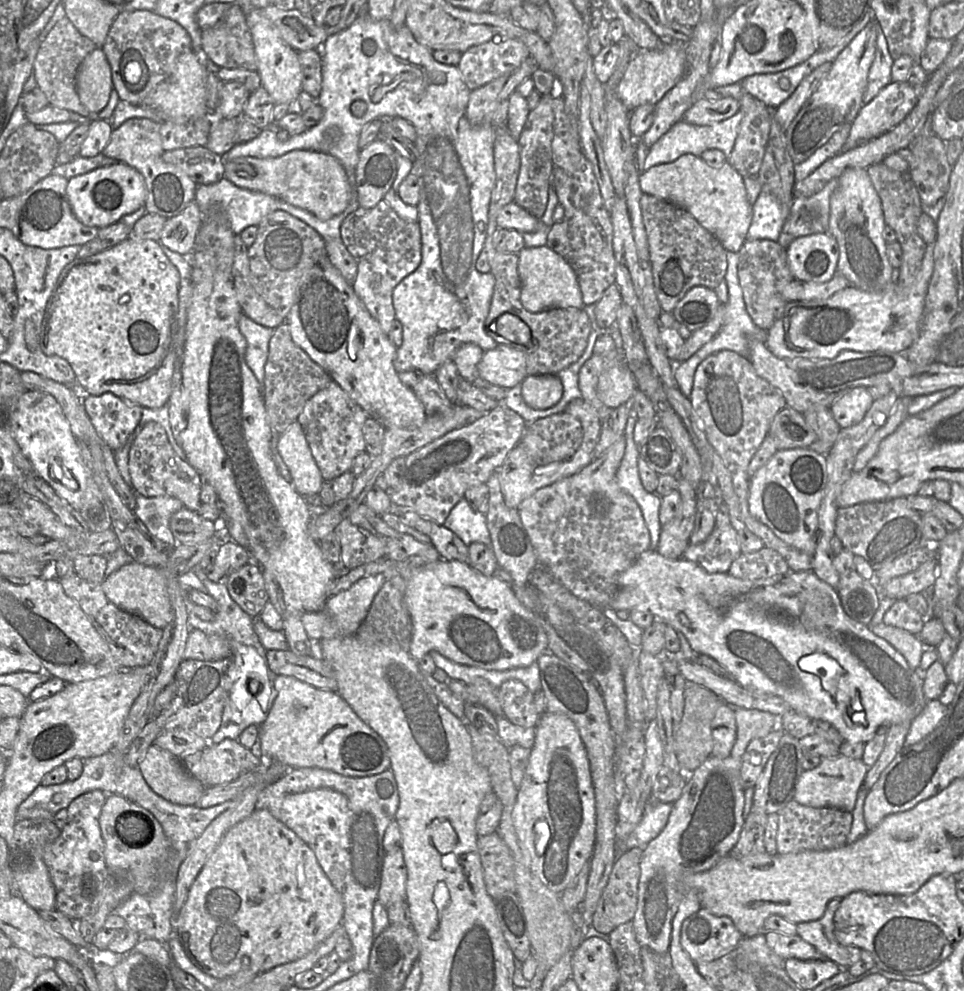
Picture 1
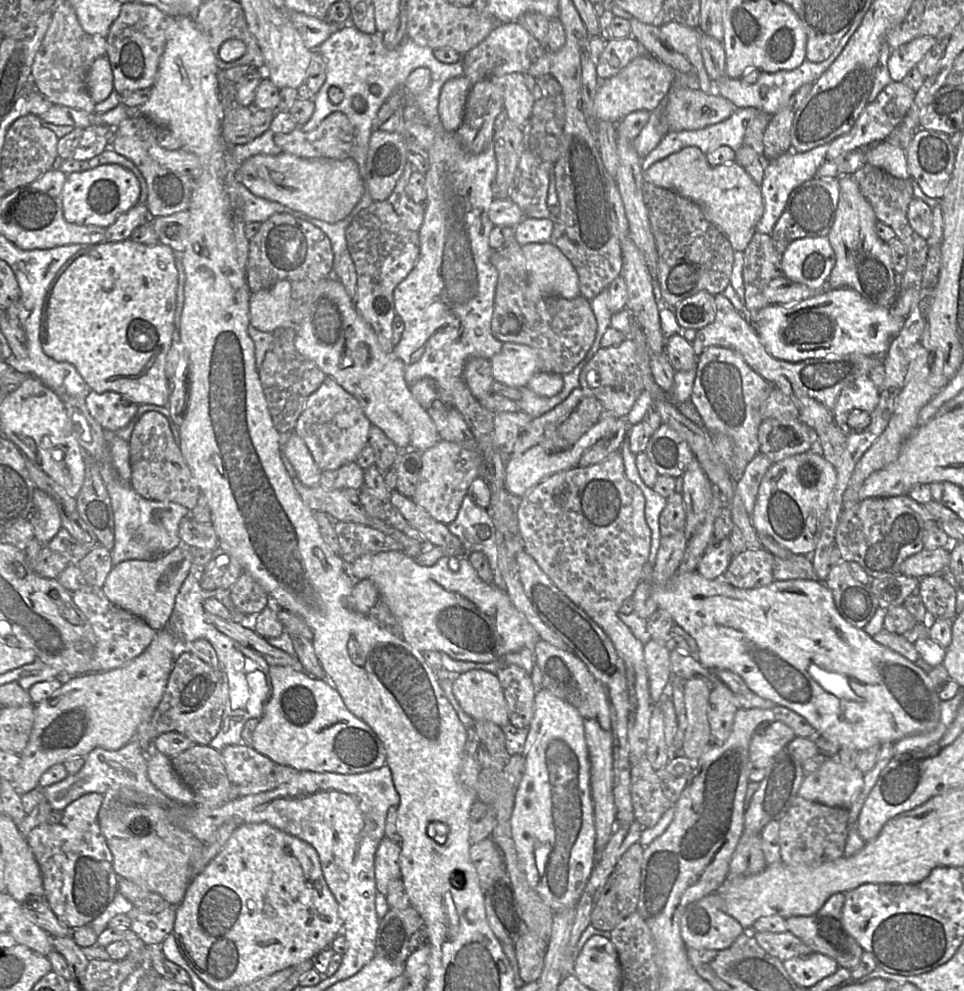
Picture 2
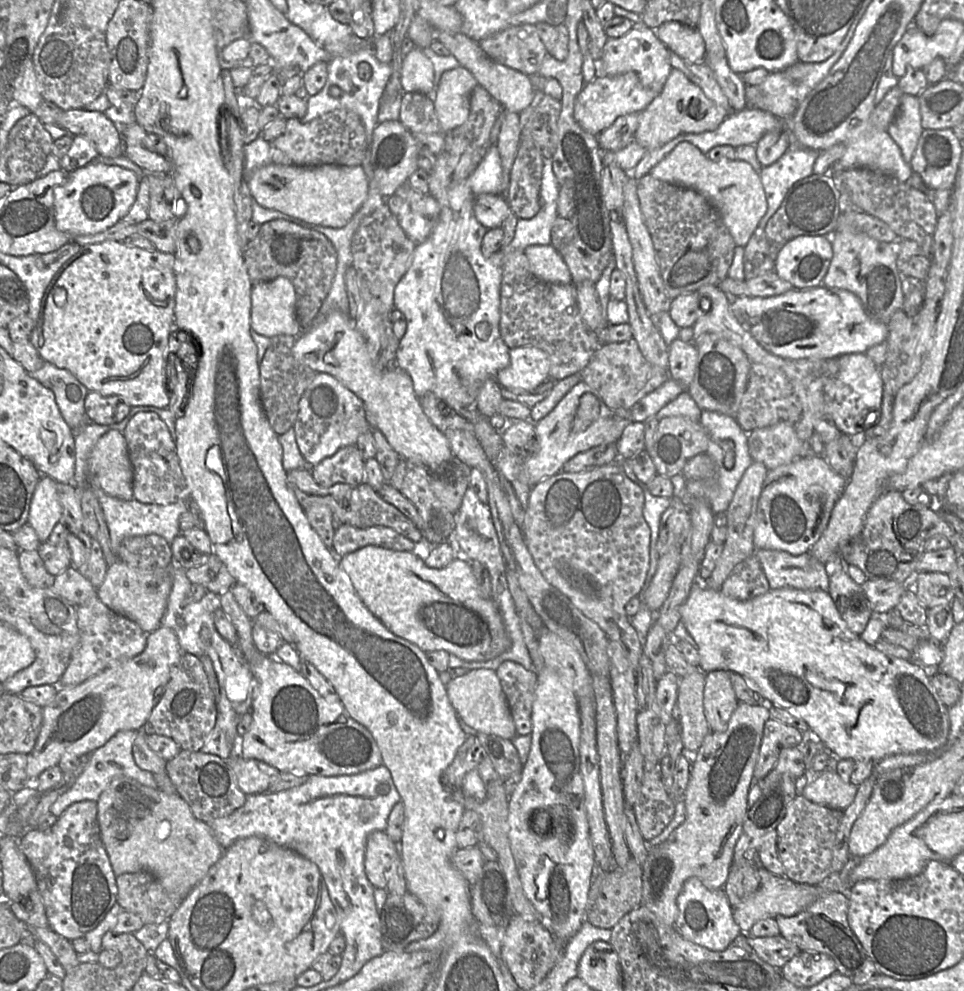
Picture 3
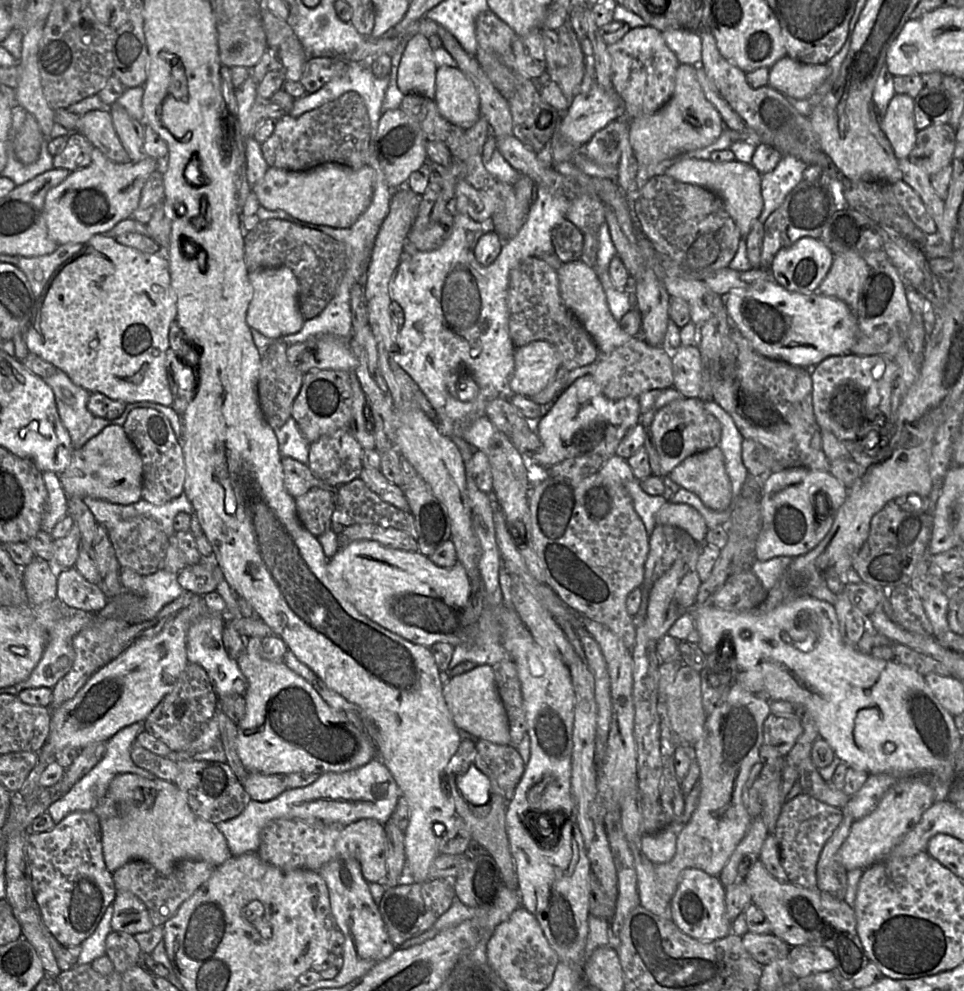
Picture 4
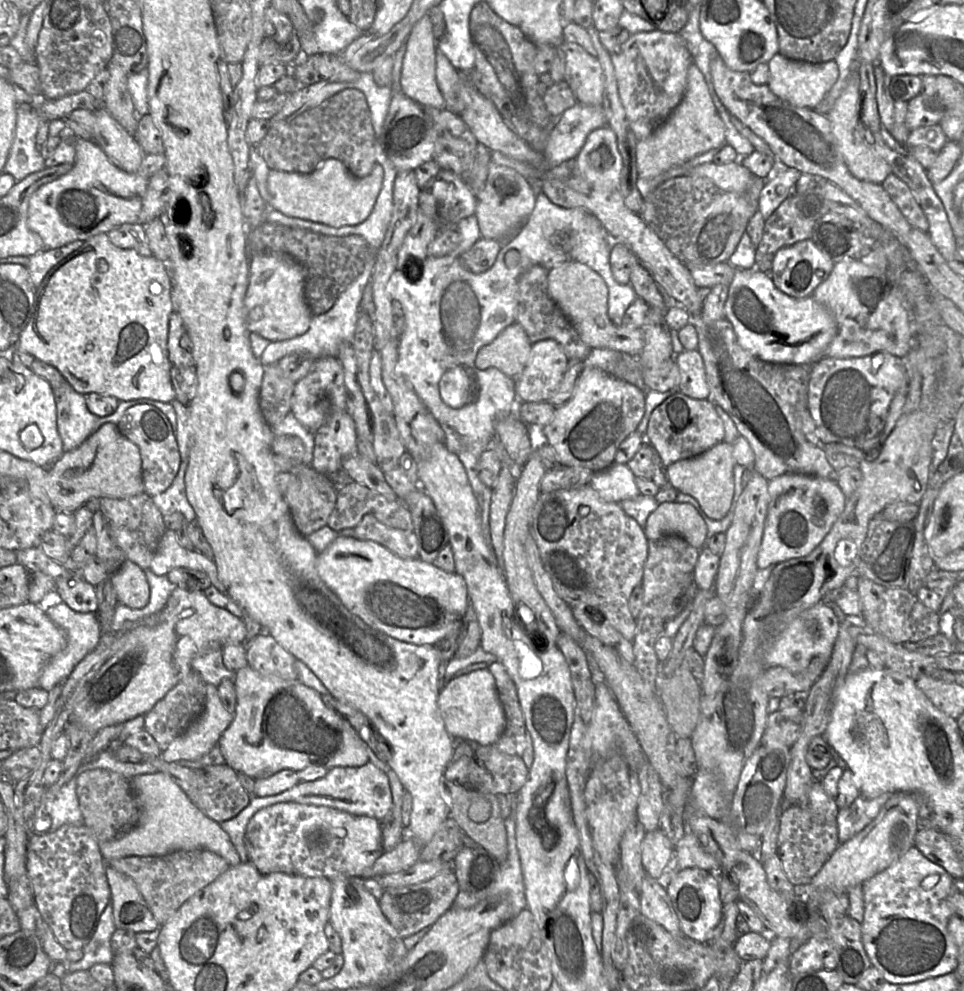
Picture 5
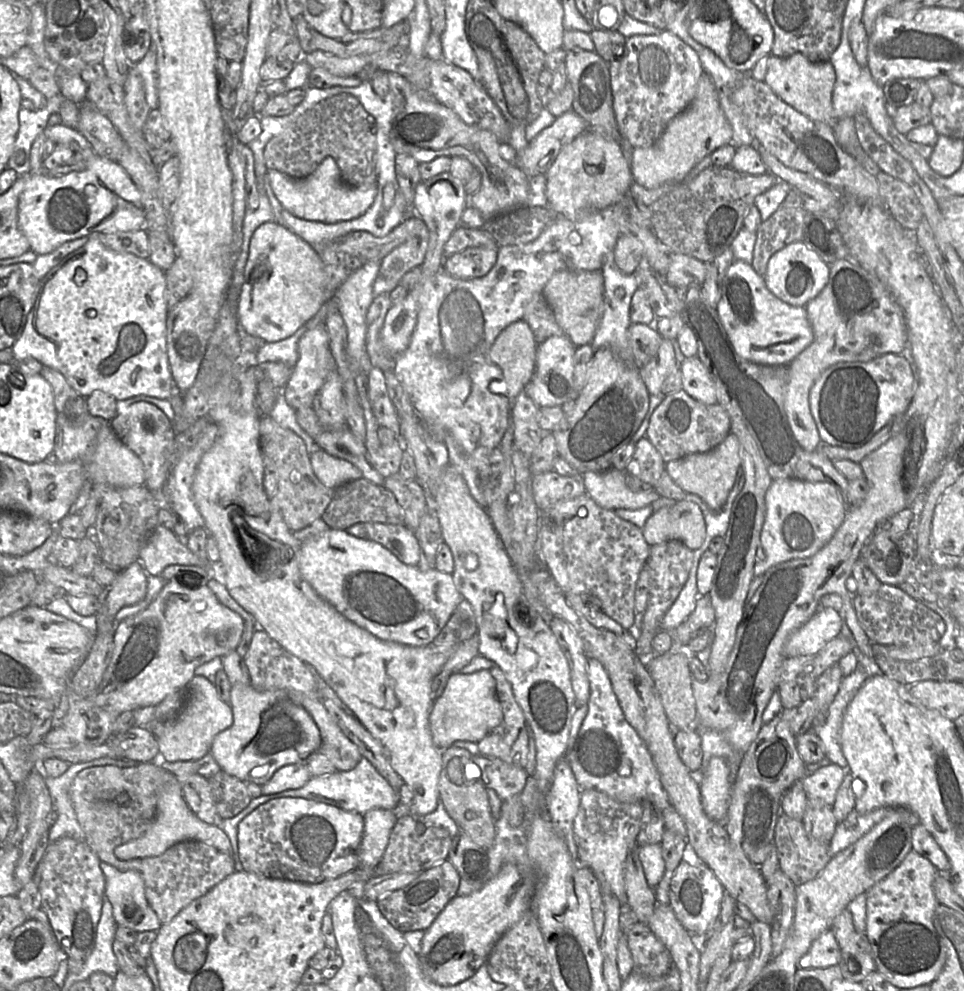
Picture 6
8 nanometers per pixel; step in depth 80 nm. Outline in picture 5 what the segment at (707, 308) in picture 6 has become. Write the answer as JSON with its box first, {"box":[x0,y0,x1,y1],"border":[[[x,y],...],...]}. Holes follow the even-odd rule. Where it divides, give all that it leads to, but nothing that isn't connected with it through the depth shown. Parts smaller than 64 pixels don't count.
{"box":[690,315,837,481],"border":[[[690,315],[690,323],[697,331],[697,349],[703,358],[710,388],[710,400],[731,417],[739,434],[749,442],[755,453],[754,469],[767,480],[794,473],[837,481],[837,471],[828,462],[823,446],[809,442],[800,427],[801,415],[808,409],[811,366],[771,363],[759,359],[741,347],[732,324],[726,318],[711,321],[704,320],[701,315]]]}

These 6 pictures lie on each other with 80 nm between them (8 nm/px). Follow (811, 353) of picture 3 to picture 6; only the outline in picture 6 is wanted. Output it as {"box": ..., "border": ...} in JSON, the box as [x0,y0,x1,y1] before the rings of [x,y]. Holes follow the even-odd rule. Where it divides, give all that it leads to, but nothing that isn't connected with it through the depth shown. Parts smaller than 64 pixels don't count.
{"box":[716,260,814,365],"border":[[[734,260],[728,268],[716,310],[735,351],[753,363],[788,365],[814,338],[806,307],[793,306],[776,297],[767,288],[764,277],[742,260]]]}

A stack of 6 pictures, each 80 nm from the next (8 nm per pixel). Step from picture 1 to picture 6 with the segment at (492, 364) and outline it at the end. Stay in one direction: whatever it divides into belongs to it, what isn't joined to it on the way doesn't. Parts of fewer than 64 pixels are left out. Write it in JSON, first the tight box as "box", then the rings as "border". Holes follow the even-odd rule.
{"box":[524,334,576,407],"border":[[[564,334],[553,336],[537,345],[535,371],[524,388],[525,393],[539,407],[563,406],[573,397],[576,346]]]}

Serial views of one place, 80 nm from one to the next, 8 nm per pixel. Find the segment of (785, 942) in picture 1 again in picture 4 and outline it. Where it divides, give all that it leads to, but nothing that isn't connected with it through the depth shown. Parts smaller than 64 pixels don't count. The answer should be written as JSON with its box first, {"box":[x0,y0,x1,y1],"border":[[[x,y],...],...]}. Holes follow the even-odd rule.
{"box":[742,932,791,966],"border":[[[747,932],[742,936],[745,949],[762,966],[788,956],[791,947],[777,936],[771,934],[760,935]]]}

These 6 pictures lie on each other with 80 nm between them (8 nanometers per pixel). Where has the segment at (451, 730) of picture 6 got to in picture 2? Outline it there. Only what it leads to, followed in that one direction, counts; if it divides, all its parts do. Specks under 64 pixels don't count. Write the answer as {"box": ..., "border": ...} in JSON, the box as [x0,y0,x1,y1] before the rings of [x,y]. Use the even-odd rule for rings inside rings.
{"box":[452,669,510,728],"border":[[[474,669],[452,679],[459,705],[474,721],[488,720],[501,728],[510,723],[508,705],[497,675]]]}

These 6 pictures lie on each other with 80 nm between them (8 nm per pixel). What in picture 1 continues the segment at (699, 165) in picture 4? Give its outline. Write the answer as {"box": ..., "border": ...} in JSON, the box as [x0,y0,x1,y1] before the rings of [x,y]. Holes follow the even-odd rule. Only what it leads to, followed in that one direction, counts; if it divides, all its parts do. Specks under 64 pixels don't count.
{"box":[639,153,753,253],"border":[[[687,153],[673,162],[659,164],[642,172],[639,183],[642,193],[666,200],[688,211],[717,238],[727,251],[738,253],[745,243],[752,221],[753,205],[747,198],[744,177],[729,162],[726,161],[718,167],[712,167],[700,156]]]}

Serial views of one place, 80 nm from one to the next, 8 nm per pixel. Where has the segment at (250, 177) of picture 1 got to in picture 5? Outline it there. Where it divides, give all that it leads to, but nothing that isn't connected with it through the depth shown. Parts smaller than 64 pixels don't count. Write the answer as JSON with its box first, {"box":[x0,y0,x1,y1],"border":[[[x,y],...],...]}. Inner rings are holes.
{"box":[268,158,383,227],"border":[[[328,158],[307,174],[269,169],[268,207],[288,216],[331,227],[357,225],[370,214],[381,189],[383,169],[378,164],[363,178],[353,176],[338,159]]]}

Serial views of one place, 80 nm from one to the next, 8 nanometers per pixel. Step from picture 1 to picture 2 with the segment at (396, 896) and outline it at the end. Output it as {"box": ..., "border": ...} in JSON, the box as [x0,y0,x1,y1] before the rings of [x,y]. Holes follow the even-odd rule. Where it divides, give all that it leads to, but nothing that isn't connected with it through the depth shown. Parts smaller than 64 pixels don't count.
{"box":[374,837,401,895],"border":[[[383,837],[374,857],[377,891],[386,895],[391,880],[401,878],[400,844]]]}

